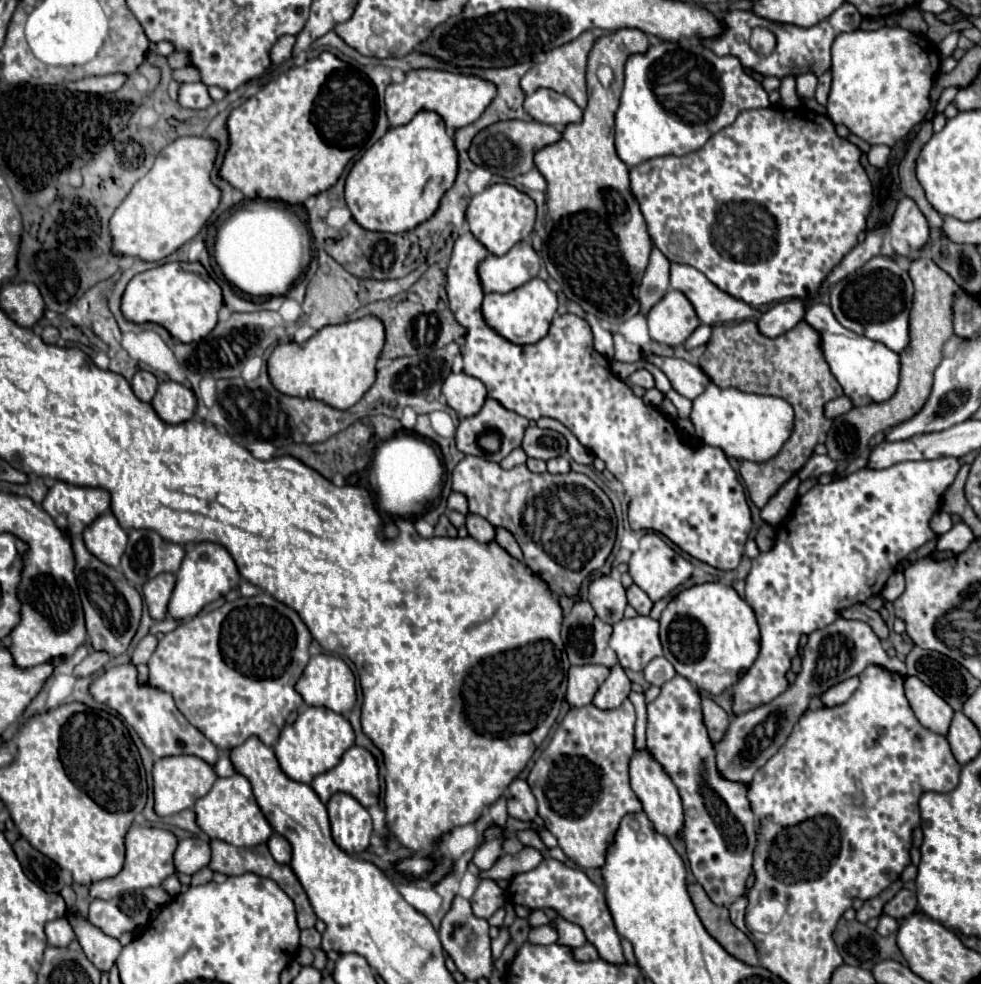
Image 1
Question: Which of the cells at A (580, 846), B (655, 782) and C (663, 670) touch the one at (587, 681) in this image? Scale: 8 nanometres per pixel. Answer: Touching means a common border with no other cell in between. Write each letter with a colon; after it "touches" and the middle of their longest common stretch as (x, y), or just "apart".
A: touches (581, 706)
B: apart
C: apart

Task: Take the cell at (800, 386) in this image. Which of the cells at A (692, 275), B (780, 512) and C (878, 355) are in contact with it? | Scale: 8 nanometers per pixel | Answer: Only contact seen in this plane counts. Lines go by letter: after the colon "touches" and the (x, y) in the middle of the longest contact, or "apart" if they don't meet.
A: touches (733, 321)
B: touches (778, 489)
C: touches (834, 375)

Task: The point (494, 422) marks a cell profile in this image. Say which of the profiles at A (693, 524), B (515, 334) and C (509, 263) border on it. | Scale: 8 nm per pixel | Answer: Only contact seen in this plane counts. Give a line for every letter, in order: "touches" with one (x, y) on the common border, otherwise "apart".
A: touches (510, 410)
B: apart
C: apart

